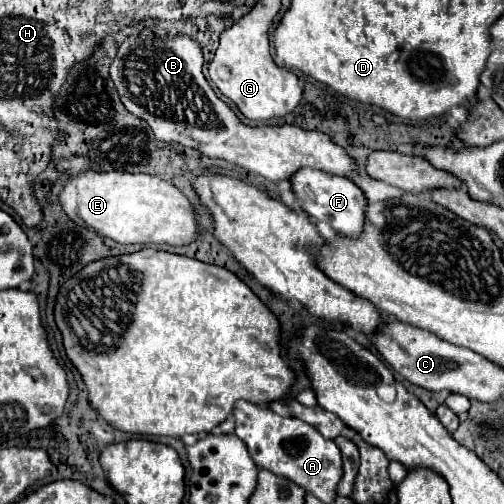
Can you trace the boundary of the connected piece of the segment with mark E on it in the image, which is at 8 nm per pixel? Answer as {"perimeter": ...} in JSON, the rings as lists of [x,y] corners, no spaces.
{"perimeter":[[[88,169],[68,179],[58,201],[74,223],[102,237],[110,237],[116,243],[186,245],[200,235],[194,209],[182,191],[154,175]]]}

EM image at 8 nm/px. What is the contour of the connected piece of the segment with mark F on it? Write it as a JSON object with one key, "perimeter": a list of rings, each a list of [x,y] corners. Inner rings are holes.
{"perimeter":[[[304,167],[302,171],[296,171],[290,177],[290,183],[294,197],[302,199],[302,207],[308,215],[318,217],[320,221],[328,223],[336,233],[342,235],[358,237],[362,233],[362,225],[364,225],[362,215],[366,209],[366,197],[350,179],[338,175],[326,175],[324,171],[310,171]]]}

